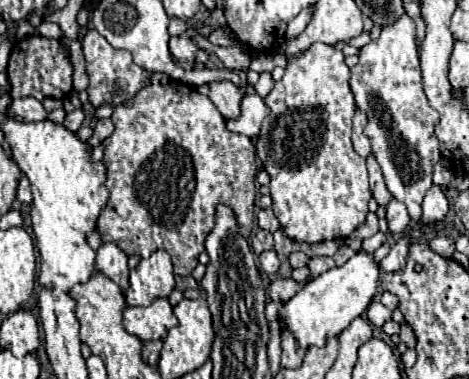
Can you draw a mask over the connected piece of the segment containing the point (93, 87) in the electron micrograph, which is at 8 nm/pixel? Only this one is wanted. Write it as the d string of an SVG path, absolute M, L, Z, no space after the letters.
M89 30L81 44L85 52L85 62L87 62L87 74L89 74L87 94L93 106L103 106L103 104L117 106L119 102L127 102L129 98L133 98L143 86L149 84L151 74L141 66L137 66L131 60L131 54L127 54L125 50L113 48L97 30Z

